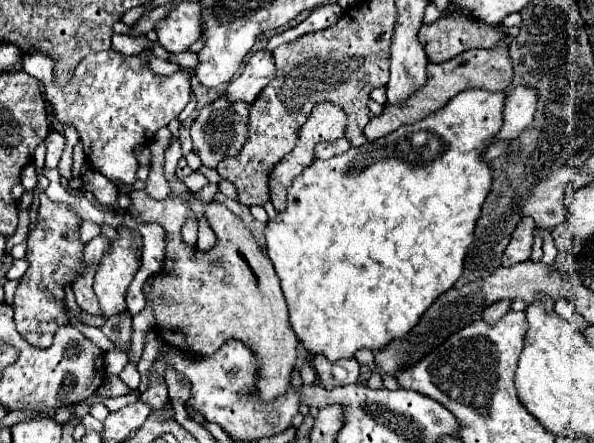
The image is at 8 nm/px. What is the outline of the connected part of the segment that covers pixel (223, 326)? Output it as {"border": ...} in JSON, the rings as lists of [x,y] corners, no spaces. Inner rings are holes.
{"border":[[[134,190],[130,192],[130,198],[132,216],[140,222],[160,222],[168,232],[164,270],[154,278],[154,284],[144,286],[144,294],[156,312],[156,330],[162,340],[192,356],[210,356],[230,338],[242,340],[260,358],[260,398],[270,402],[284,394],[290,384],[298,342],[288,322],[288,306],[276,270],[260,252],[242,220],[222,204],[212,202],[202,206],[196,196],[192,204],[186,204],[172,194],[164,200],[154,200],[146,190]],[[190,210],[194,210],[196,218],[206,214],[218,236],[218,242],[210,252],[200,252],[198,248],[182,244],[180,228]]]}

